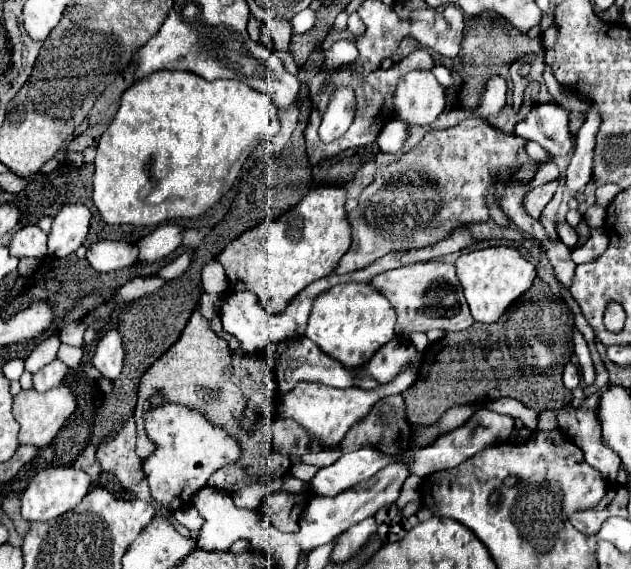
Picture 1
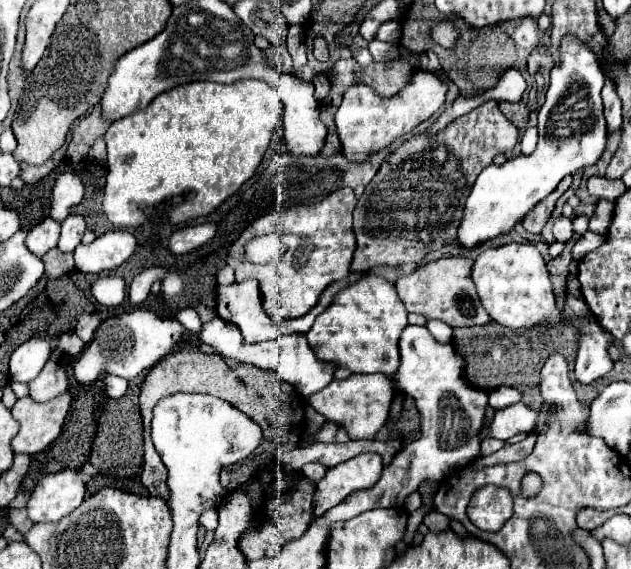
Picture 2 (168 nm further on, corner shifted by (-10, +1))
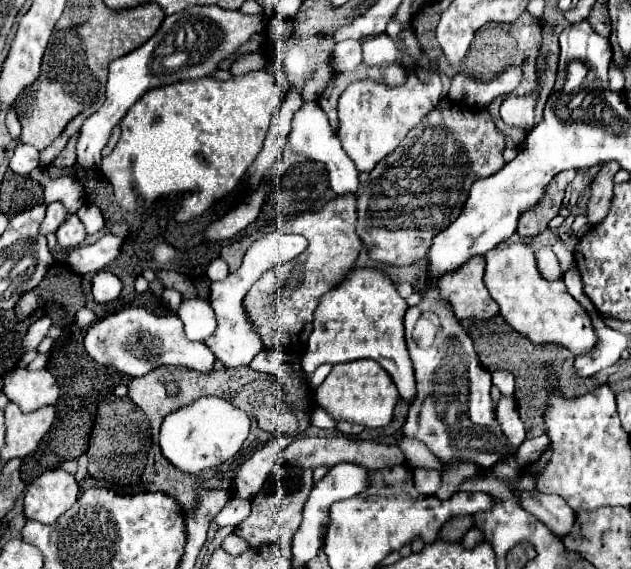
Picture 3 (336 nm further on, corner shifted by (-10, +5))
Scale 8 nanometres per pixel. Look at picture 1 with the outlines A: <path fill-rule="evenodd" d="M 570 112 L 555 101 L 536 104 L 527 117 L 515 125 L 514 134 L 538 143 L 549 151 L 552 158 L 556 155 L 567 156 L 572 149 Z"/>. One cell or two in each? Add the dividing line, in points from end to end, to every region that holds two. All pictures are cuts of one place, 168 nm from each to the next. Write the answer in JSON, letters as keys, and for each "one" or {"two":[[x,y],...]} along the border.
{"A":"one"}

